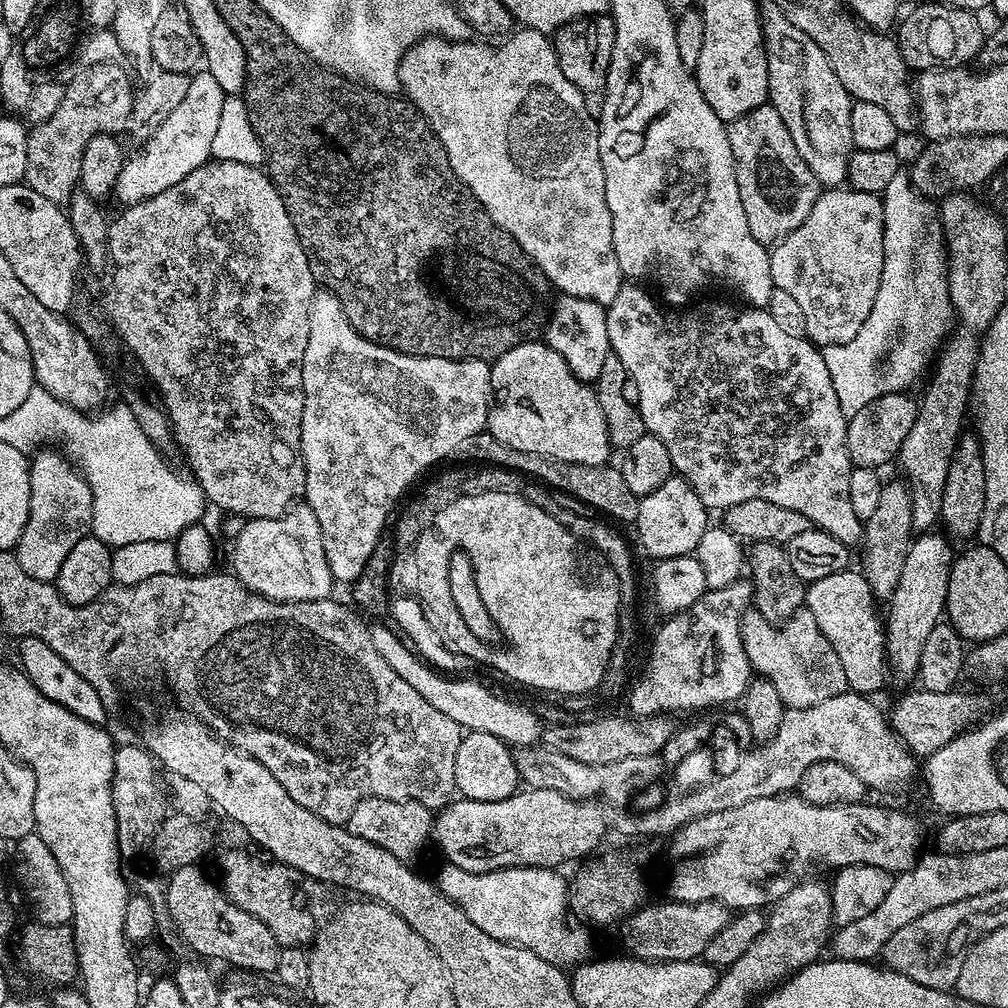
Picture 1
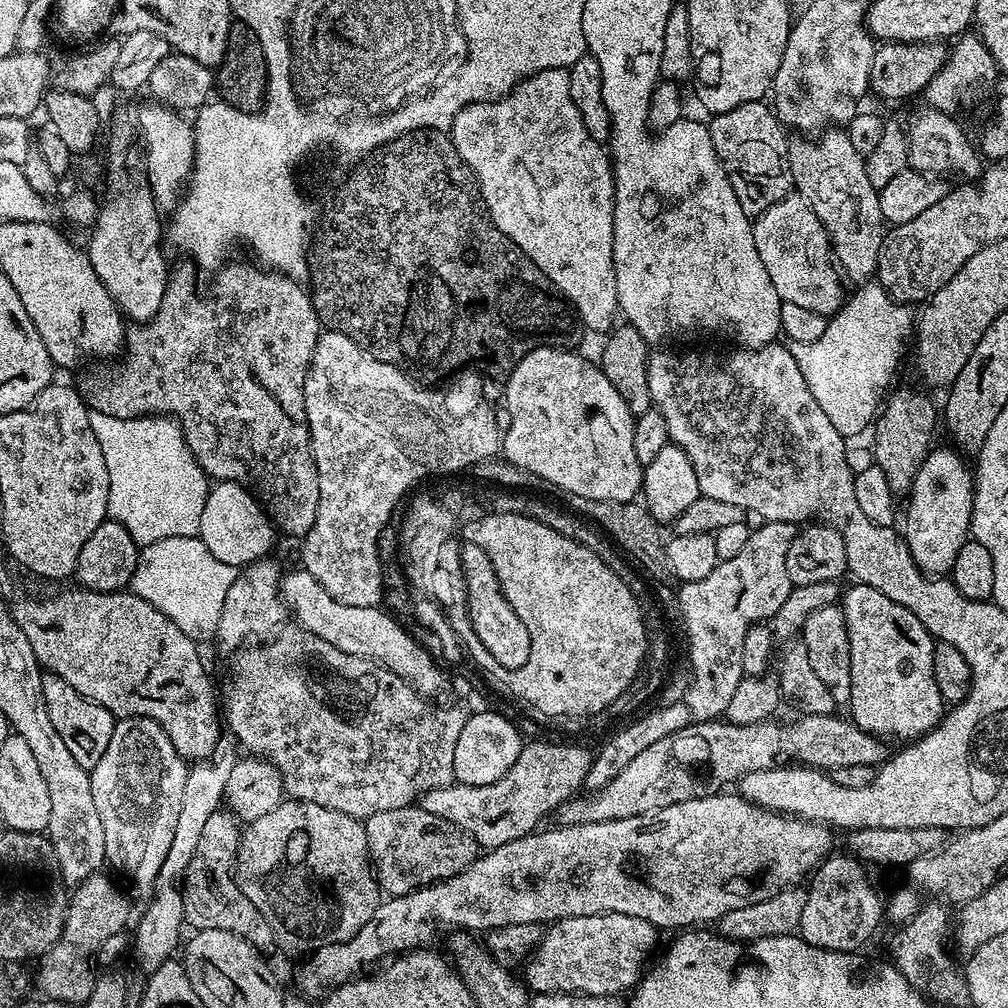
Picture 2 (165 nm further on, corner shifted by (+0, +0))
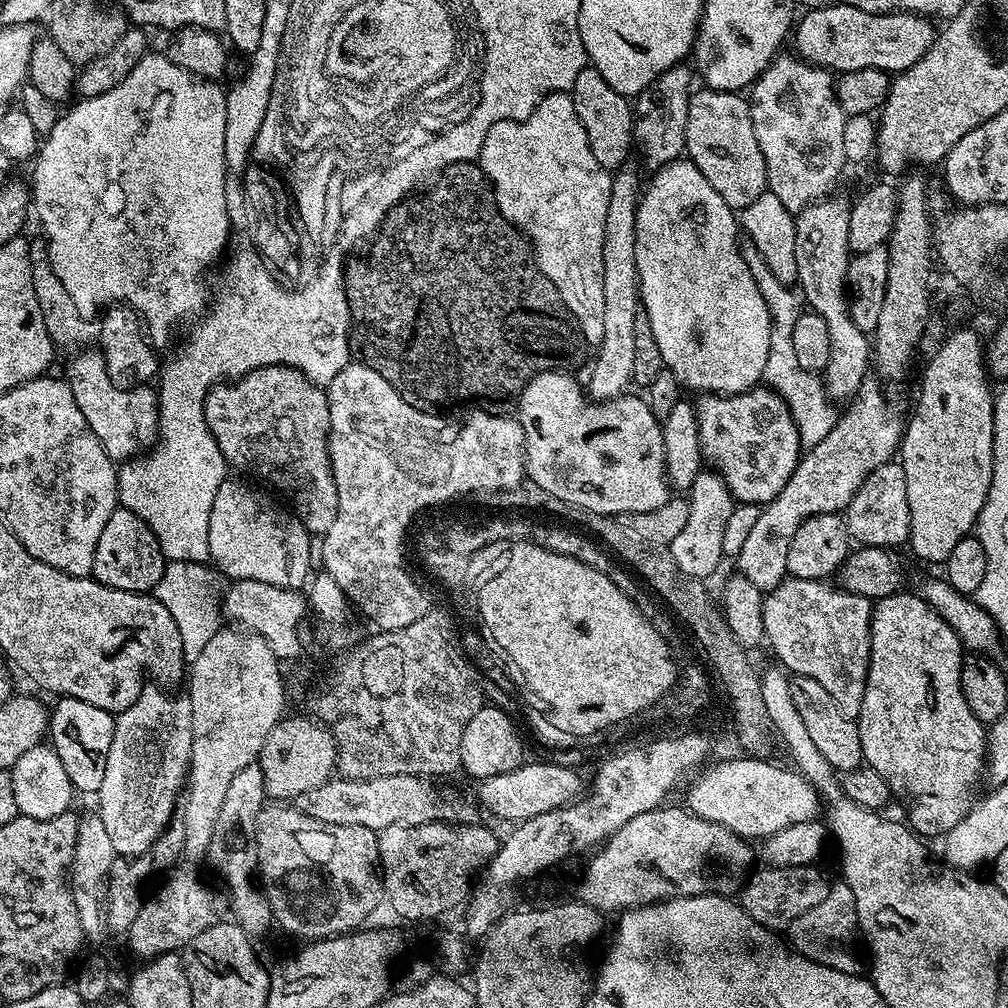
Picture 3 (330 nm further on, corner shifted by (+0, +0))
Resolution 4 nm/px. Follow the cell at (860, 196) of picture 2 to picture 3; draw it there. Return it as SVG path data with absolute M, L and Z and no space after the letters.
M828 203L810 204L795 217L796 275L799 291L807 307L818 313L826 322L832 347L828 355L828 365L822 369L822 380L826 385L826 391L833 401L848 402L855 397L862 378L869 375L870 340L856 325L846 307L846 281L850 263L848 247L850 208L847 203L845 205Z

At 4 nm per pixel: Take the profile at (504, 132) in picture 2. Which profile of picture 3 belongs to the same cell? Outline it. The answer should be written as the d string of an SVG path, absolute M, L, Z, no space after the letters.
M567 91L551 92L540 99L535 110L524 120L503 120L495 124L490 134L486 134L478 163L492 183L498 210L502 210L506 219L528 237L542 274L558 286L558 294L562 294L566 306L576 315L584 332L585 345L600 345L604 332L602 317L606 311L602 298L602 246L614 176L601 166L598 158L594 158L586 130L582 130L582 122L578 122L578 110L574 110L571 95Z

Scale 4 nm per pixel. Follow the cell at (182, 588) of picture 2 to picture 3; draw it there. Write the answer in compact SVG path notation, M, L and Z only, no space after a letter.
M174 560L165 563L164 573L154 590L157 600L170 610L170 618L178 626L178 634L182 634L184 659L193 662L202 653L210 638L222 628L222 604L218 599L218 592L212 589L212 576L208 573L207 563L195 564L185 560Z

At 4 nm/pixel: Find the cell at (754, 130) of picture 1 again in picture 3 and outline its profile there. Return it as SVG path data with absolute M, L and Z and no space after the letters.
M696 90L692 93L692 105L684 139L687 159L692 160L698 166L698 170L702 170L706 182L710 182L710 186L714 186L714 190L722 194L722 198L732 209L743 210L768 188L766 158L762 158L762 146L758 146L758 138L754 134L752 109L745 97L743 100L743 95L734 92L703 91Z

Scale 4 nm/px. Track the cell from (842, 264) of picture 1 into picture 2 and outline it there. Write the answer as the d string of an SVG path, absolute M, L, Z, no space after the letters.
M789 194L784 200L770 206L761 216L755 217L752 233L758 246L758 258L762 258L766 274L770 274L770 282L774 282L774 290L778 290L781 301L794 302L794 306L806 306L806 310L814 310L829 318L840 311L845 303L846 293L844 294L844 288L840 285L841 273L834 263L832 242L828 239L828 232L822 226L818 214L814 214L805 196Z

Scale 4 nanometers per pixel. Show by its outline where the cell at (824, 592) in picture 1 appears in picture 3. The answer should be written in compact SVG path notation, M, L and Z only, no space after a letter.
M901 590L894 593L893 596L887 596L873 603L868 677L866 678L866 688L862 694L860 719L856 721L858 734L862 738L864 764L869 768L878 770L878 774L882 774L882 778L886 778L893 797L899 798L901 796L908 803L907 823L913 832L924 838L929 838L928 836L943 837L954 826L958 826L958 822L962 822L962 818L966 818L966 814L971 810L974 803L972 787L975 786L980 772L982 776L982 769L986 764L986 728L970 710L970 706L966 706L966 698L962 694L962 686L960 685L960 664L965 655L965 649L962 647L960 639L957 638L956 631L919 594L912 593L911 596L907 590Z

